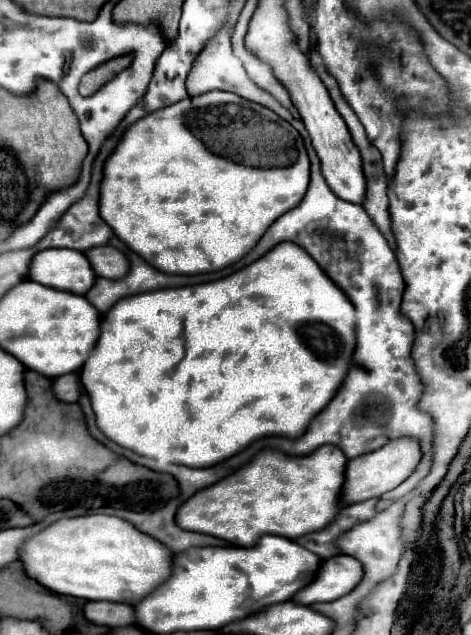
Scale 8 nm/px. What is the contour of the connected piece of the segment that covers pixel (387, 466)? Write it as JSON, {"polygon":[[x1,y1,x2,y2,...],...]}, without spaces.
{"polygon":[[392,439,390,443,386,443,386,447,380,447,378,451,360,455,358,459,350,459,346,463,346,477,340,493,340,503,348,507,372,497,380,497,386,491,392,491,416,469,420,457,420,445,414,443,414,439]]}

